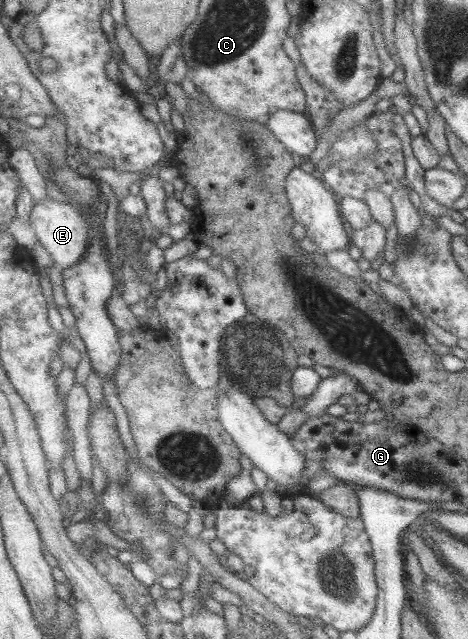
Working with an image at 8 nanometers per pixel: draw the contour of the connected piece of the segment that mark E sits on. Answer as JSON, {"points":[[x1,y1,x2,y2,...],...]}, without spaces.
{"points":[[46,194,43,201,36,201,30,215,32,228,37,232,37,237,42,246,50,254,52,260,60,270,68,268,76,268,75,264,79,263,84,255,87,255,88,247,90,247,90,232,87,218,74,207,73,203,63,203,54,197]]}

